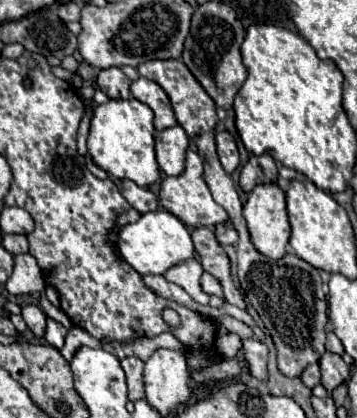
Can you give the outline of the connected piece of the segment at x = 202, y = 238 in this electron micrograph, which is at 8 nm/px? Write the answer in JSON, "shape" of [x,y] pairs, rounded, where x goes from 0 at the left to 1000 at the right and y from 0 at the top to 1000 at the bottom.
{"shape":[[[543,543],[538,577],[566,620],[571,648],[599,658],[616,672],[616,682],[627,691],[627,715],[672,739],[689,739],[689,720],[683,720],[672,691],[655,682],[650,658],[644,658],[644,615],[622,596],[622,586],[605,577],[599,553],[588,543]]]}

